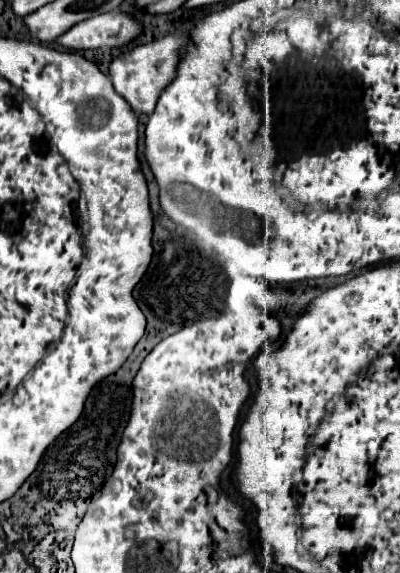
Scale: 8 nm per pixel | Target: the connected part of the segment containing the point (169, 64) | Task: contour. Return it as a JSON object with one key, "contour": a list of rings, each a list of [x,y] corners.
{"contour":[[[166,36],[162,40],[136,46],[112,60],[110,80],[114,84],[114,90],[130,104],[134,114],[150,116],[154,112],[162,88],[166,88],[168,82],[172,82],[172,78],[176,76],[176,64],[180,60],[178,52],[184,44],[186,44],[186,36]]]}

